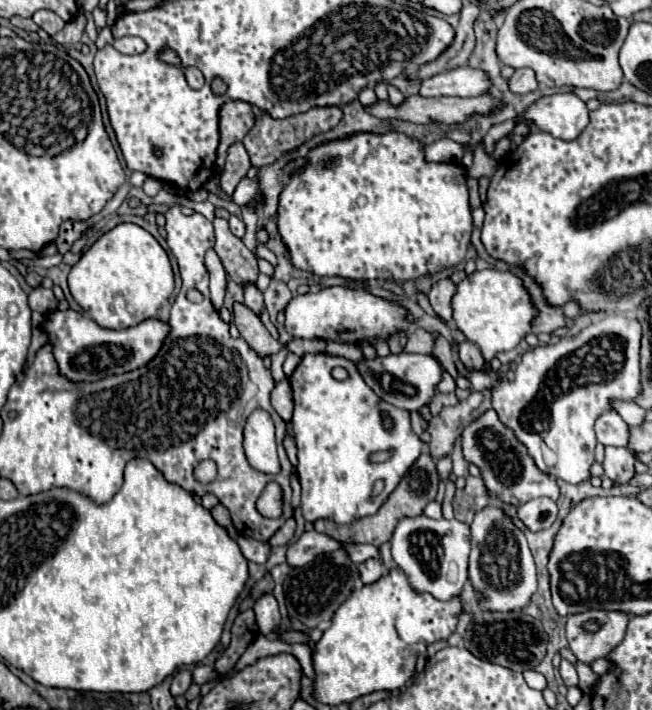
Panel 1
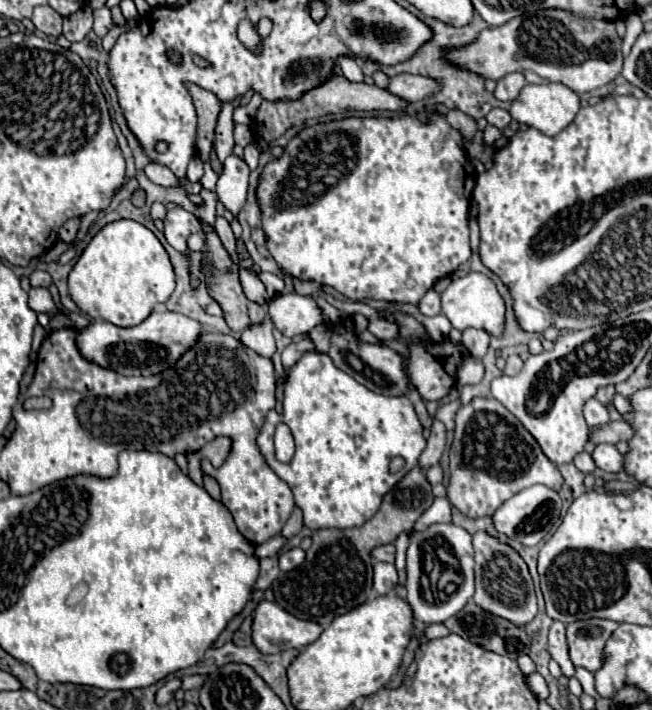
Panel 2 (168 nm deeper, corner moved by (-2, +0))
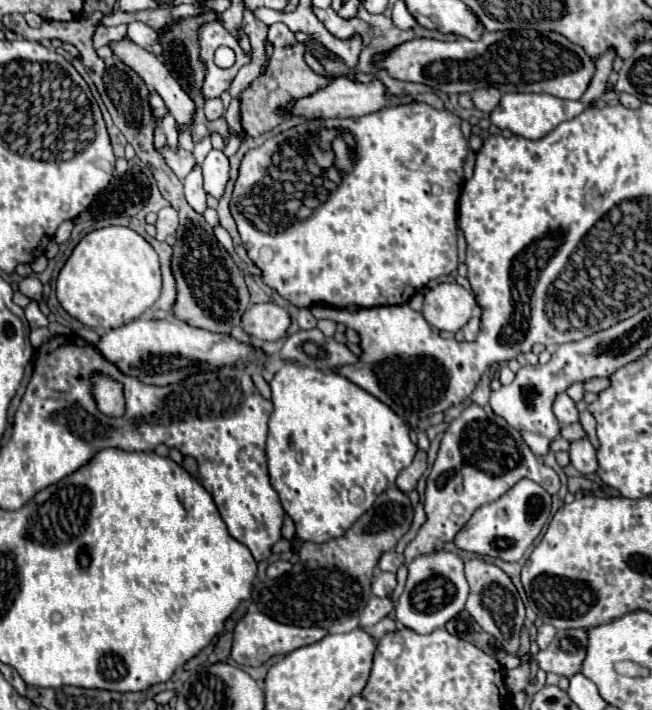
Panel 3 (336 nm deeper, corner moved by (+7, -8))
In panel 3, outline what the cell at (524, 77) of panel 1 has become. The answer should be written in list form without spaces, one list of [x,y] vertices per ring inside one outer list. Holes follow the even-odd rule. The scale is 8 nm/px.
[[[486,87],[486,89],[480,89],[480,91],[472,93],[474,107],[484,111],[484,113],[492,113],[498,107],[500,99],[502,99],[502,93],[496,87]]]

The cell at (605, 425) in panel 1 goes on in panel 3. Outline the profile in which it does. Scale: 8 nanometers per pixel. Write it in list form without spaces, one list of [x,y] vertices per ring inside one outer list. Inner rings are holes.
[[[566,393],[556,397],[556,403],[554,403],[554,415],[558,417],[558,421],[560,421],[562,425],[578,423],[578,421],[580,421],[580,413],[578,413],[578,409],[576,409],[576,403],[574,403]]]

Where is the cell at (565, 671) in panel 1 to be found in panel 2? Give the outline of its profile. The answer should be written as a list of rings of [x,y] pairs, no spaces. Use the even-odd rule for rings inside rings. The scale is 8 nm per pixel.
[[[553,621],[549,629],[549,653],[551,657],[559,663],[563,673],[567,677],[575,675],[575,667],[569,659],[569,649],[567,649],[567,639],[565,639],[565,625],[561,621]]]

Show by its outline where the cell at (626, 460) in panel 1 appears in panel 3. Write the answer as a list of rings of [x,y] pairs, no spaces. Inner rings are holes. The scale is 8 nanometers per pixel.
[[[580,439],[580,441],[570,443],[570,459],[572,459],[572,465],[582,475],[594,475],[598,471],[596,449],[590,445],[588,439]]]

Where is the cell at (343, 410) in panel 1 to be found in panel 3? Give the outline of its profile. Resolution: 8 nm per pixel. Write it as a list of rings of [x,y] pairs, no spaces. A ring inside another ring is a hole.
[[[284,363],[270,381],[270,389],[274,403],[266,439],[270,483],[278,491],[284,511],[292,517],[298,539],[314,543],[336,539],[344,535],[354,521],[368,511],[368,507],[372,507],[382,491],[394,485],[398,473],[412,463],[418,447],[410,441],[410,429],[400,415],[338,373]]]

